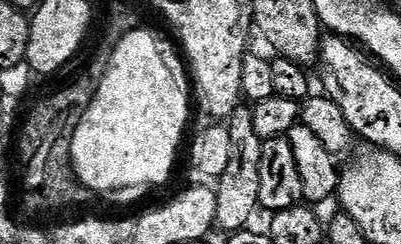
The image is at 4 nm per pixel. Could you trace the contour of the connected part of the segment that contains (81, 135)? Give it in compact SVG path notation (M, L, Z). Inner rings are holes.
M135 27L114 47L110 65L98 84L92 106L88 106L80 126L76 126L70 161L74 163L74 173L80 183L94 194L122 192L125 188L146 188L149 184L164 183L174 168L174 159L182 144L182 131L190 116L192 100L187 93L186 96L173 70L166 65L157 38Z

